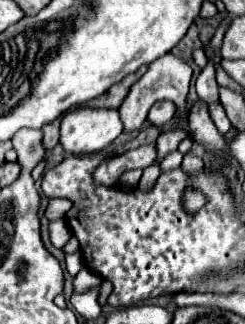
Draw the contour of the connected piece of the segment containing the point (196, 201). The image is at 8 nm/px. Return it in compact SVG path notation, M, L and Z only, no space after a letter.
M194 191L184 193L184 207L186 207L186 211L190 211L190 213L198 211L204 205L204 199L206 197L202 193L194 193Z

